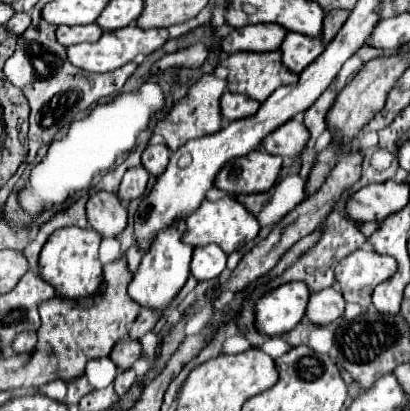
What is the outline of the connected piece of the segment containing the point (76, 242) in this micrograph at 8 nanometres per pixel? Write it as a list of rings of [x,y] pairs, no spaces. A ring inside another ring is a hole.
[[[76,226],[70,228],[60,228],[56,230],[48,242],[44,244],[40,258],[38,258],[38,274],[42,280],[46,280],[50,286],[54,286],[54,290],[58,292],[58,296],[68,298],[68,300],[82,300],[82,298],[90,298],[94,296],[102,282],[104,282],[104,274],[102,274],[102,262],[98,258],[98,246],[100,246],[102,236],[98,236],[92,228],[82,230]]]

